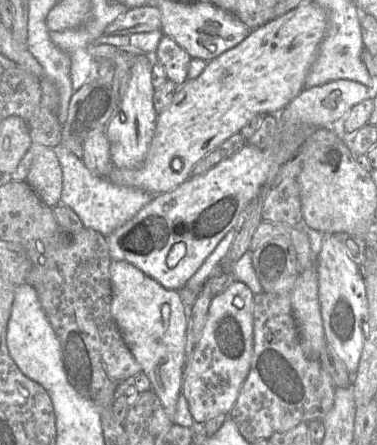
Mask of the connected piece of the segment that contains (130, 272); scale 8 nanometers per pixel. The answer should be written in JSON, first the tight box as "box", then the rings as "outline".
{"box":[109,261,188,421],"outline":[[[113,261],[109,267],[112,303],[111,314],[131,353],[142,367],[168,417],[174,421],[182,391],[186,365],[188,311],[176,290],[163,287],[153,278],[125,261]]]}

